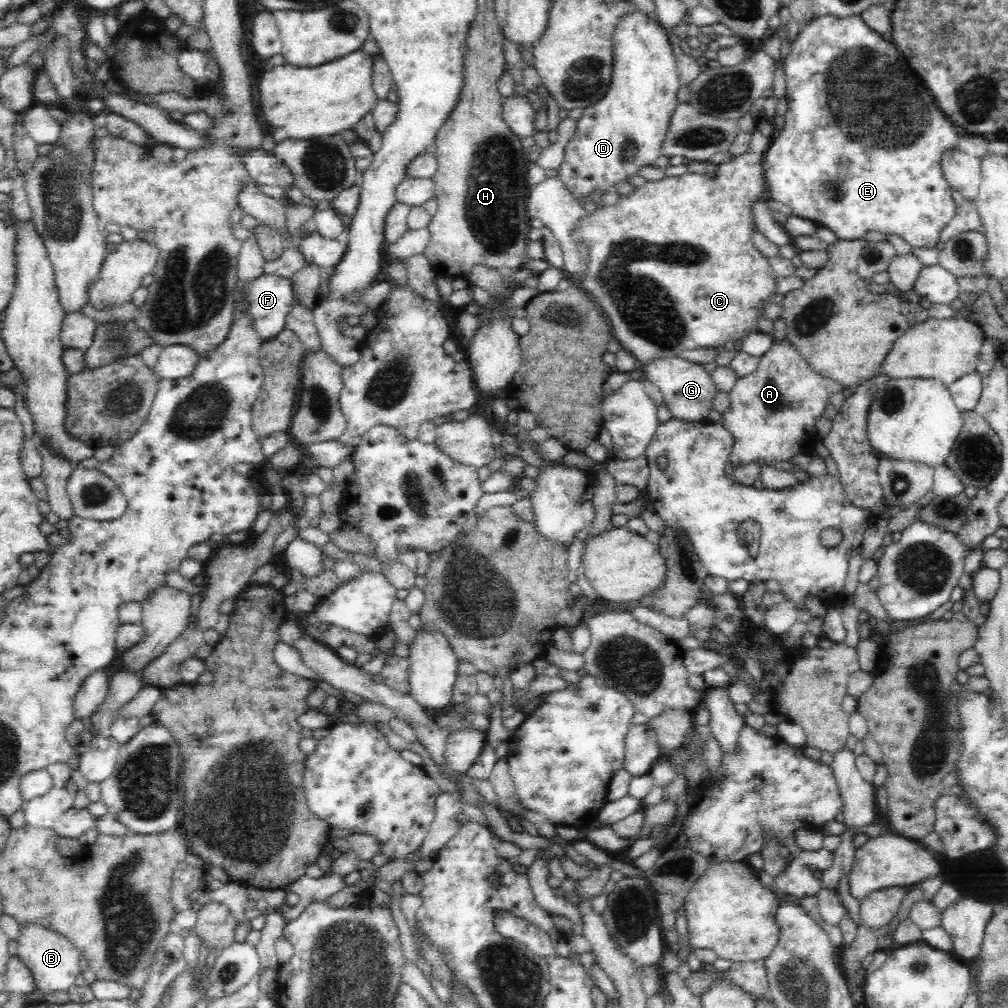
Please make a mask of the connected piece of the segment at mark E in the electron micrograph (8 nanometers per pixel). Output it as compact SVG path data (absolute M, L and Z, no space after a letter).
M824 14L802 25L800 34L796 36L794 42L791 42L791 51L787 58L784 58L784 72L787 85L786 97L788 98L785 125L780 132L776 132L771 137L770 146L766 150L765 159L763 160L768 197L774 202L782 202L782 204L792 208L795 216L814 220L819 226L830 228L841 240L864 239L864 236L870 234L870 232L880 232L886 235L898 235L904 240L904 243L910 244L913 248L936 247L940 242L942 230L956 214L957 209L954 199L952 199L952 187L942 172L941 160L946 151L957 146L957 140L962 132L936 106L934 98L928 94L924 84L920 84L920 76L908 66L908 60L904 58L903 54L900 54L897 46L878 35L878 33L874 33L860 15L838 18L830 14Z

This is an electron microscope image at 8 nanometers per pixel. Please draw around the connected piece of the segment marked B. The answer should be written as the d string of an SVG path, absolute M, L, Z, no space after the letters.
M26 924L22 927L22 932L18 936L18 954L20 961L28 967L36 991L40 995L48 995L55 992L69 992L81 976L79 967L81 955L80 952L64 937L56 932L51 932L38 924Z

